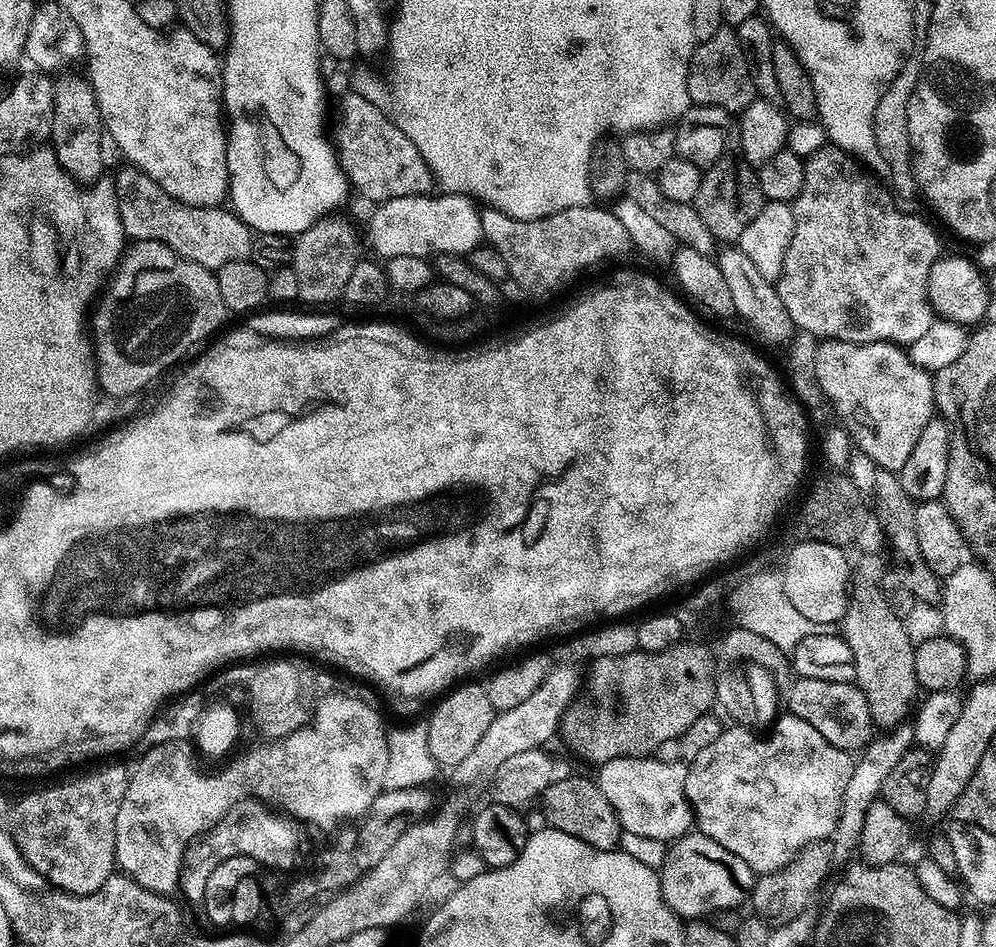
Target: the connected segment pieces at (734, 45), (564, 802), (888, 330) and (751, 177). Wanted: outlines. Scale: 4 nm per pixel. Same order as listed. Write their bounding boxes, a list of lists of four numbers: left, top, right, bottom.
[[688,26,758,114],[542,774,622,852],[774,142,942,346],[694,158,766,242]]

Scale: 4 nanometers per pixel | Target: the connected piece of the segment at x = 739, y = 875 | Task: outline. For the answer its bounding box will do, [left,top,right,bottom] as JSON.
[658,830,757,918]

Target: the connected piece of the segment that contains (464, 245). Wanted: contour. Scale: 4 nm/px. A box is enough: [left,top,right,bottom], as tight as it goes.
[368,194,484,258]

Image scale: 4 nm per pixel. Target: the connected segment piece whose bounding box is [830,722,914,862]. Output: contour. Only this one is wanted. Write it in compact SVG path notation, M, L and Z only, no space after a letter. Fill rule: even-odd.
M901 722L895 728L877 735L859 753L850 774L850 782L846 784L836 830L830 837L832 855L837 861L848 862L853 859L854 853L860 847L862 822L866 822L866 810L870 810L870 806L883 793L886 774L890 774L890 770L898 766L898 758L902 758L902 754L906 754L913 744L913 725Z

